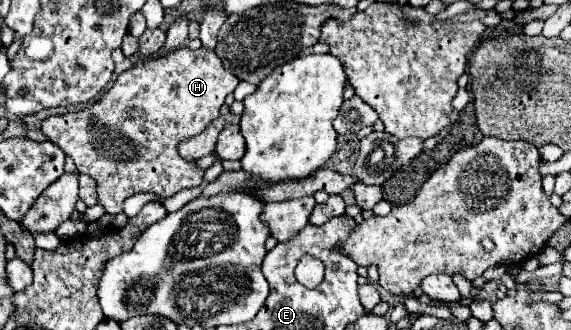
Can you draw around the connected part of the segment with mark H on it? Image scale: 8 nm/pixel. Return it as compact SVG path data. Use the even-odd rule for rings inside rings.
M182 46L168 56L156 58L156 62L136 64L130 70L122 72L114 86L100 96L98 102L84 110L76 110L62 116L50 116L42 122L42 132L56 146L64 150L64 154L72 156L80 174L90 174L98 182L98 204L106 208L108 214L122 212L122 204L126 198L138 192L150 192L158 198L170 198L182 188L200 186L204 180L204 172L194 166L194 162L186 162L178 154L178 142L200 134L214 118L220 116L220 106L224 98L234 92L238 86L238 78L224 70L220 58L206 50L190 50Z

